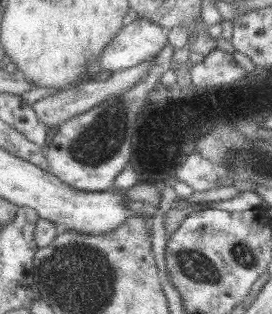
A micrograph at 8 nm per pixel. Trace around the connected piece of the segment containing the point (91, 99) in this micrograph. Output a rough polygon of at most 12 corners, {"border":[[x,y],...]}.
{"border":[[149,59],[86,79],[33,104],[38,119],[61,126],[113,95],[123,94],[153,66]]}

